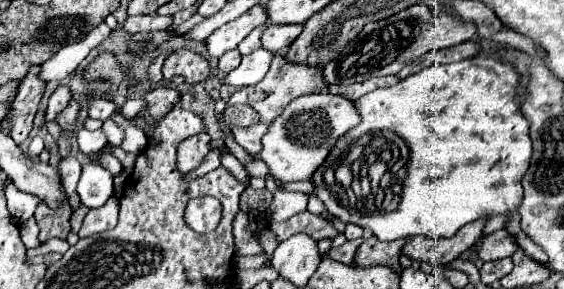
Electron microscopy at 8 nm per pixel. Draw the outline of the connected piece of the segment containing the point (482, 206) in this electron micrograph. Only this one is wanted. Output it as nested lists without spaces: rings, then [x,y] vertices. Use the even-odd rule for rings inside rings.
[[[475,56],[469,60],[461,60],[457,64],[445,66],[431,66],[409,78],[397,82],[391,88],[379,88],[355,102],[355,108],[361,116],[357,128],[349,130],[341,137],[324,162],[313,174],[315,196],[325,204],[327,212],[339,218],[343,224],[357,224],[361,228],[369,228],[381,240],[399,240],[409,236],[429,236],[429,238],[451,238],[461,226],[493,214],[509,216],[505,222],[505,230],[515,238],[517,246],[535,262],[547,266],[547,254],[541,250],[521,228],[519,228],[519,206],[523,200],[523,186],[521,178],[529,168],[531,158],[531,138],[529,138],[529,122],[521,114],[519,104],[515,102],[515,88],[517,88],[517,72],[503,64],[497,58],[483,58]],[[391,130],[399,138],[403,138],[409,146],[409,170],[407,178],[401,188],[401,202],[397,202],[397,210],[377,212],[374,214],[360,214],[351,207],[343,206],[337,198],[325,187],[321,179],[325,170],[339,161],[341,153],[351,142],[359,137],[374,132]]]

